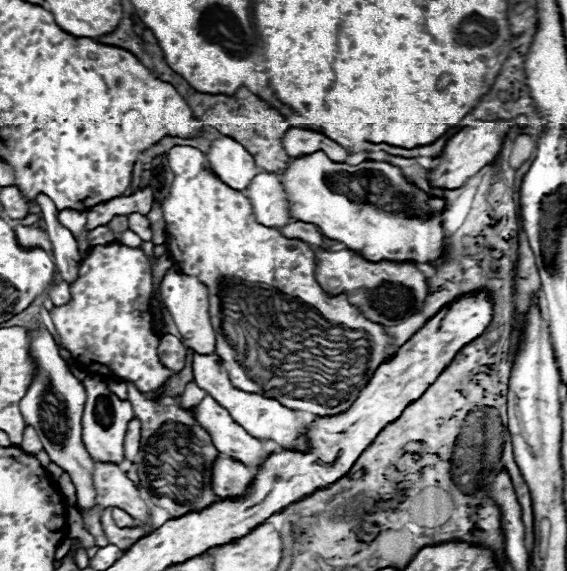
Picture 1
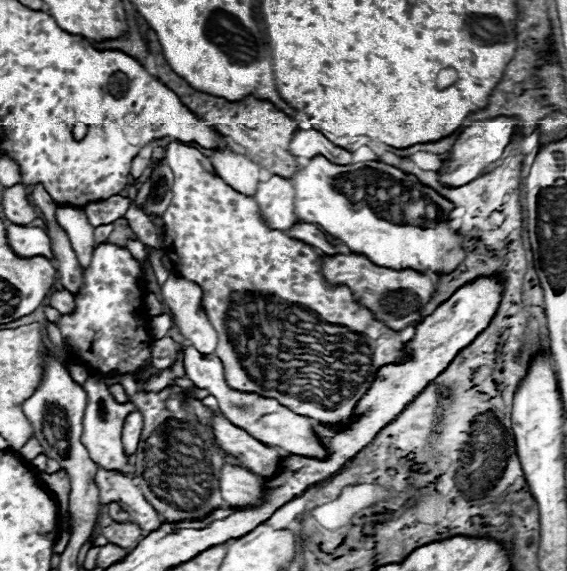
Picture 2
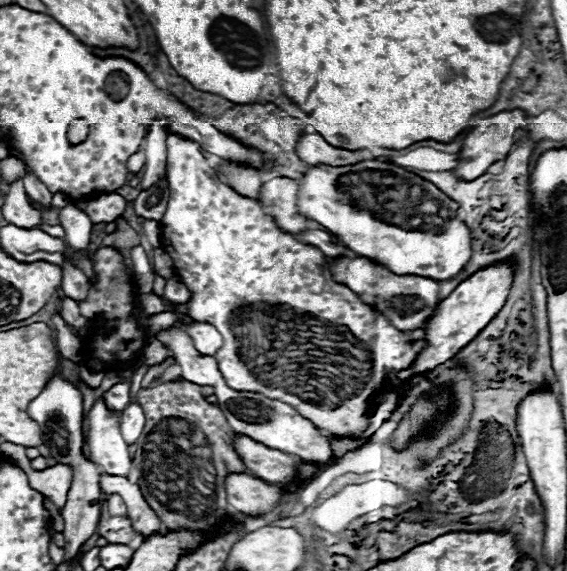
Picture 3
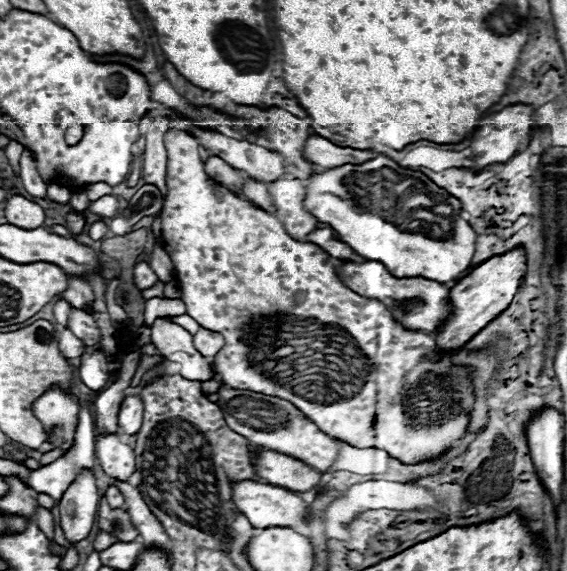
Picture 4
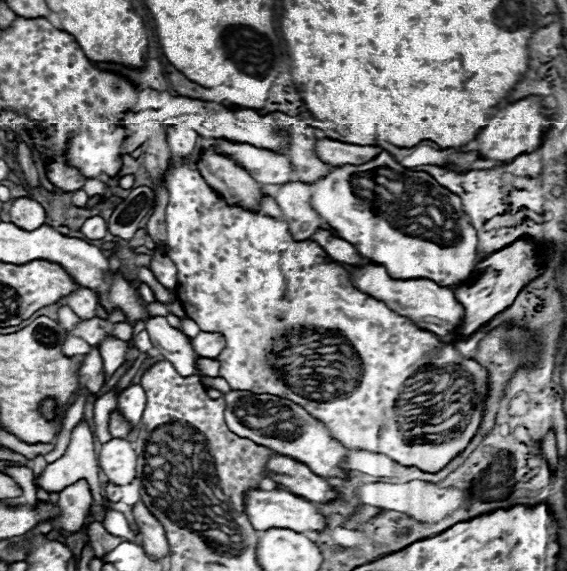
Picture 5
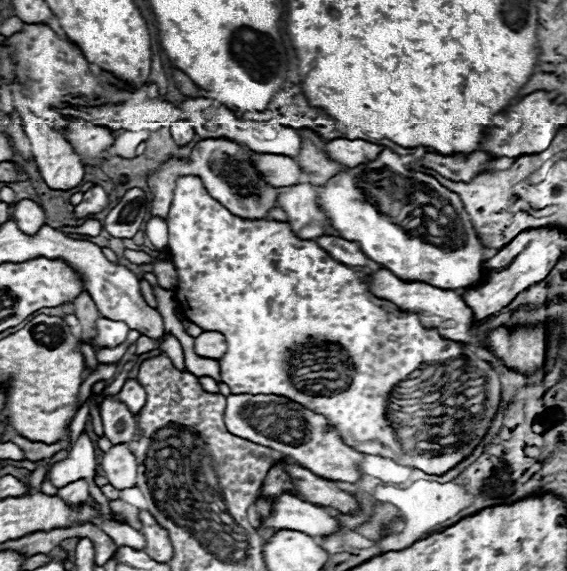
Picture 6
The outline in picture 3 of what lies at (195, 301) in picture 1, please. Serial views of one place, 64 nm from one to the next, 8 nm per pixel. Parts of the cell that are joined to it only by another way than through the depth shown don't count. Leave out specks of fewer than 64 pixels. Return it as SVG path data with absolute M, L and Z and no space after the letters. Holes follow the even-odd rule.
M170 278L166 282L166 288L164 288L164 300L166 302L174 302L174 304L186 304L190 298L190 292L188 288L178 280L178 278ZM194 322L194 326L186 326L184 330L190 334L196 350L204 356L214 356L224 344L218 330L214 330L214 326L210 326L210 324Z

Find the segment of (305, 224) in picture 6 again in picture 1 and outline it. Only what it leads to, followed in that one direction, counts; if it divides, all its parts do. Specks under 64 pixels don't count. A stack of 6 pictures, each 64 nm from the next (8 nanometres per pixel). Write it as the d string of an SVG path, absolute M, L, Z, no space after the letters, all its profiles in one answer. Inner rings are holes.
M258 174L254 178L254 182L250 184L250 188L244 190L244 192L252 202L256 220L260 224L264 224L268 228L282 228L282 226L292 222L292 216L290 216L290 210L288 210L288 198L286 198L286 192L284 192L284 186L282 186L278 174Z

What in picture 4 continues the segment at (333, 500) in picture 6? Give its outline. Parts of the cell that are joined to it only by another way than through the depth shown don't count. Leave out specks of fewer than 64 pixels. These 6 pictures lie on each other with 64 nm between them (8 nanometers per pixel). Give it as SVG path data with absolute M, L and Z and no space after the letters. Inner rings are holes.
M264 450L260 460L256 462L258 478L294 490L294 492L310 492L320 484L320 474L310 470L304 462L296 458L286 458L286 454L278 454L272 450Z

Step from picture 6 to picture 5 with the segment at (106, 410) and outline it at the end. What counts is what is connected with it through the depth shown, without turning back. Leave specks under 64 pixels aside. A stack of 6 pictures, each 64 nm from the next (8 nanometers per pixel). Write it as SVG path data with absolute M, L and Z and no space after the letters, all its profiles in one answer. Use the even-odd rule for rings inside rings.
M116 408L116 410L110 414L108 430L110 430L110 436L112 436L112 438L128 438L134 428L132 428L132 424L122 416L122 412Z

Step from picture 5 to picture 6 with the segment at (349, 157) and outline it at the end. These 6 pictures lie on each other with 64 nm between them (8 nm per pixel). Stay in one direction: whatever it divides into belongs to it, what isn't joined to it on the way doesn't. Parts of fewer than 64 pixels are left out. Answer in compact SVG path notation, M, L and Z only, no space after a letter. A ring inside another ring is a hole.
M348 138L328 140L326 150L334 160L338 160L350 168L372 162L380 154L378 144L368 142L368 140L348 140Z

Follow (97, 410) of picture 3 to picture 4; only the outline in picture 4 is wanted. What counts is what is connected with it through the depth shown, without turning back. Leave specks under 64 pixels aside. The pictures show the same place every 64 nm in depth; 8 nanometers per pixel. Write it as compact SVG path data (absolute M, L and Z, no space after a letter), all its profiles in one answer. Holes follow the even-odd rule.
M118 434L96 436L96 458L100 468L118 482L126 482L136 470L134 450Z

